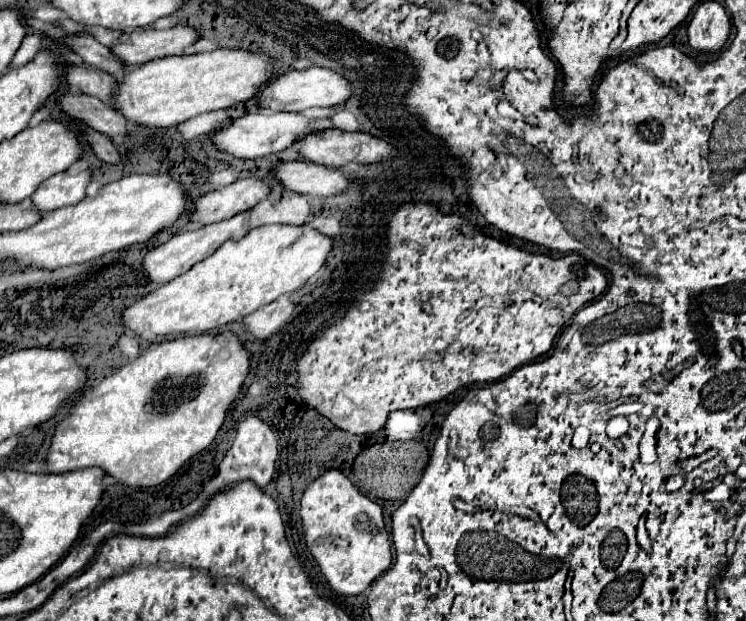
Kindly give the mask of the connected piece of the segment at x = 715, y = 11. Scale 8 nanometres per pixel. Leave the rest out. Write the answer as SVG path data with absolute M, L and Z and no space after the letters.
M704 1L690 25L688 25L688 43L698 51L718 51L730 33L730 19L724 7L716 1Z

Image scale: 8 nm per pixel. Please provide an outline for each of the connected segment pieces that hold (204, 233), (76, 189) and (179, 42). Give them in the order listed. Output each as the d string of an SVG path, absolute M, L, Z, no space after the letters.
M244 211L244 213L234 215L232 219L210 223L210 225L204 225L204 227L200 227L196 231L182 231L182 233L174 235L166 245L158 245L152 251L148 251L146 257L144 257L144 269L146 269L146 273L150 277L150 281L154 281L154 283L166 283L166 281L170 281L170 279L186 273L194 263L210 257L228 239L234 239L234 241L242 239L250 231L248 215L250 215L250 211Z
M86 169L78 175L66 171L46 179L38 191L32 195L32 203L40 211L52 211L66 205L76 205L86 197L86 187L92 181L92 169Z
M172 27L172 29L136 29L130 35L124 33L112 51L124 59L126 65L148 63L166 55L182 55L186 47L194 45L200 33L194 27Z

